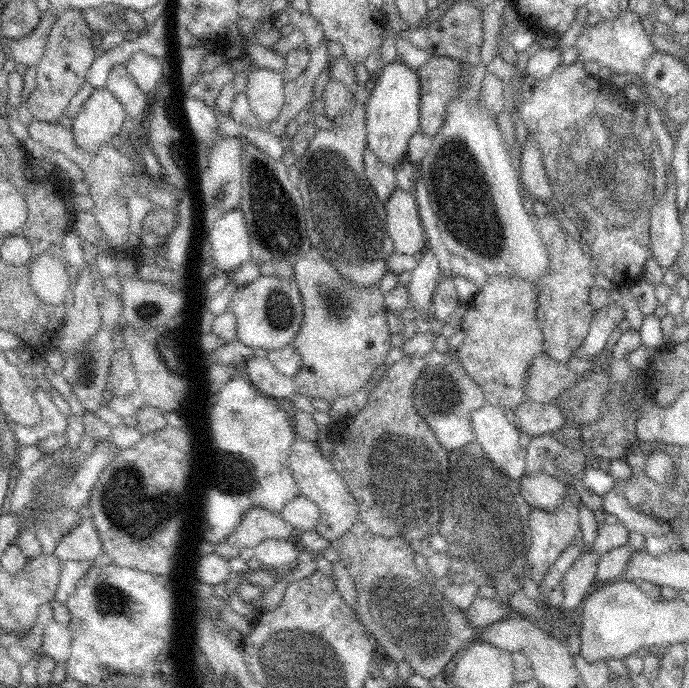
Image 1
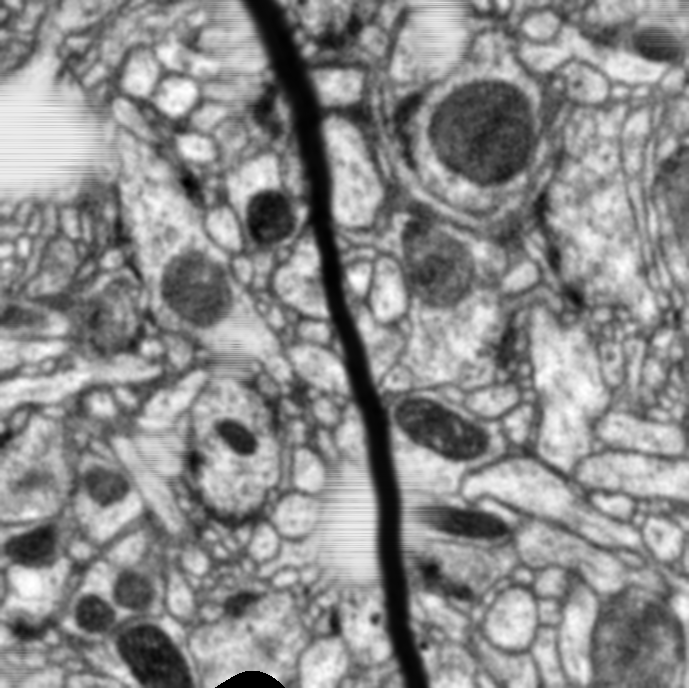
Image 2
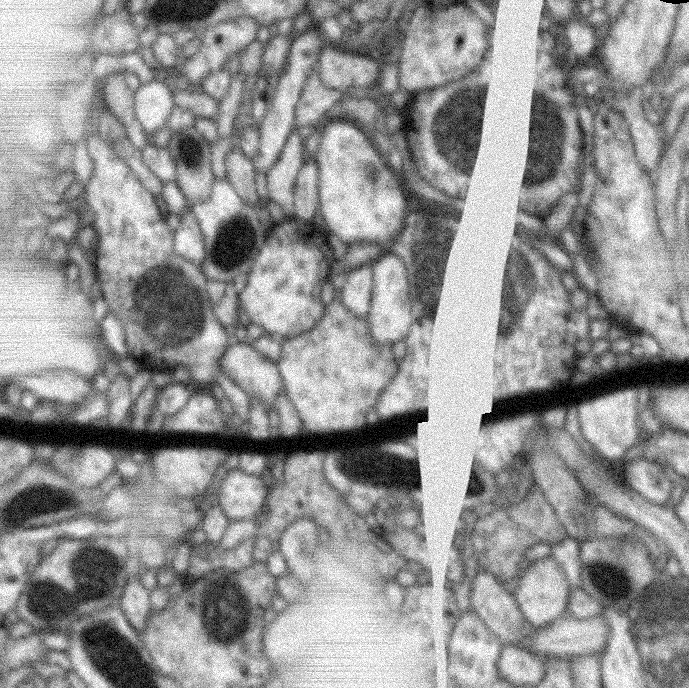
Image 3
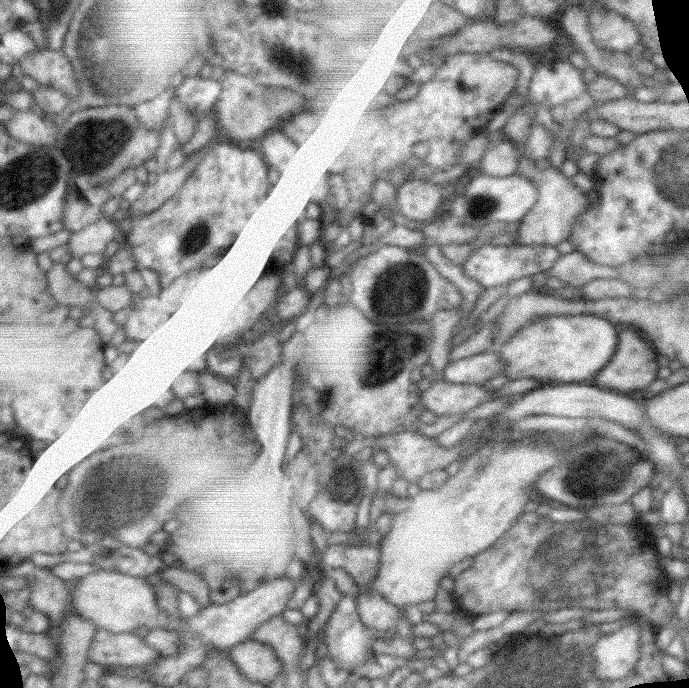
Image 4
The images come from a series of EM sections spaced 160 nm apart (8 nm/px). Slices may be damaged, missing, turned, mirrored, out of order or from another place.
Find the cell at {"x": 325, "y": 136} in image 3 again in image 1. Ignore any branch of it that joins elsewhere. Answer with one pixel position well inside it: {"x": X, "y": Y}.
{"x": 394, "y": 106}

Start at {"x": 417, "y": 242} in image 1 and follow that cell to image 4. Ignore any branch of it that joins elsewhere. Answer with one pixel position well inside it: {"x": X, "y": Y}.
{"x": 443, "y": 400}

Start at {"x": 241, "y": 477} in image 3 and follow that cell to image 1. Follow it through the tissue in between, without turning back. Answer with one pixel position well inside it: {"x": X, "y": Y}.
{"x": 263, "y": 525}

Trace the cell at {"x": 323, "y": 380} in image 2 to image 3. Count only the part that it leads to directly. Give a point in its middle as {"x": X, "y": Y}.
{"x": 256, "y": 375}

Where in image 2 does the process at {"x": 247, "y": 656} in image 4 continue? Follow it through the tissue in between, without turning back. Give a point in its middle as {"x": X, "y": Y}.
{"x": 617, "y": 506}

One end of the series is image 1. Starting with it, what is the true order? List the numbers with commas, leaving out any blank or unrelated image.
1, 4, 2, 3

